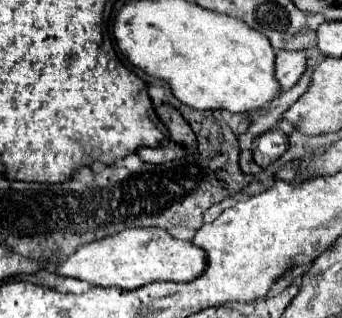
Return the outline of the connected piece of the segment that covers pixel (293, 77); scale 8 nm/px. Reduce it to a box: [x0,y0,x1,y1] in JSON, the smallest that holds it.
[276,51,306,93]

